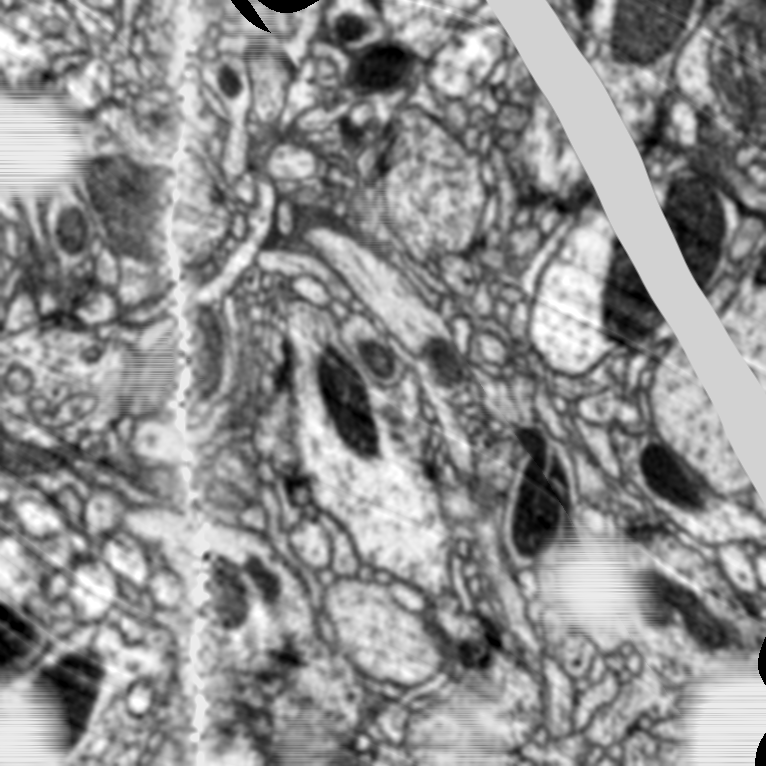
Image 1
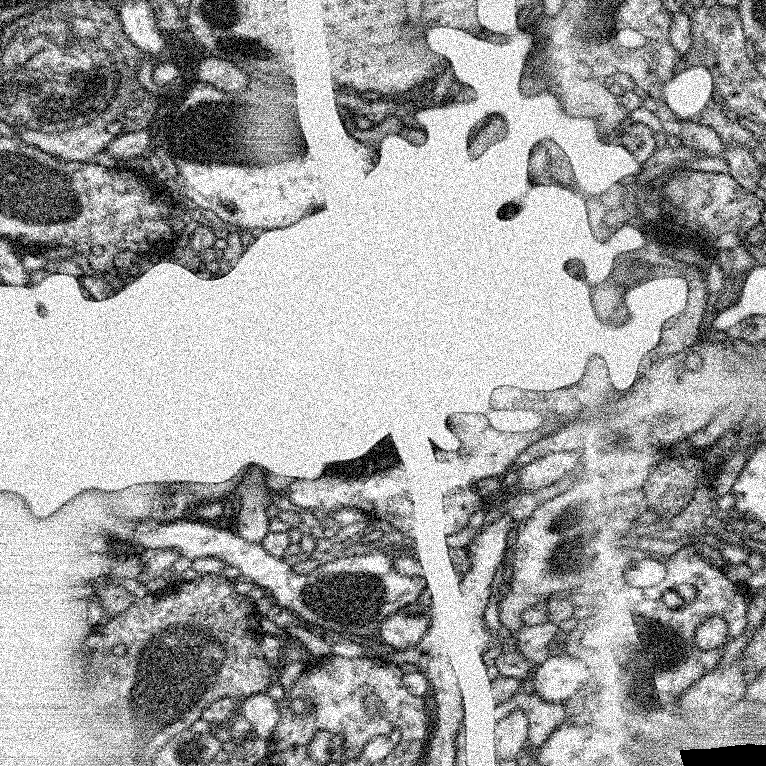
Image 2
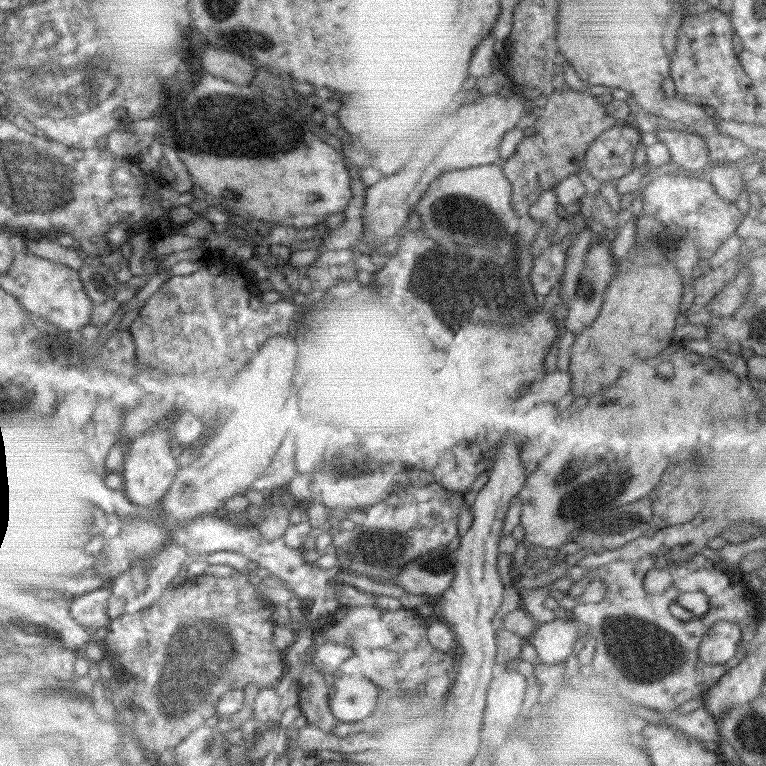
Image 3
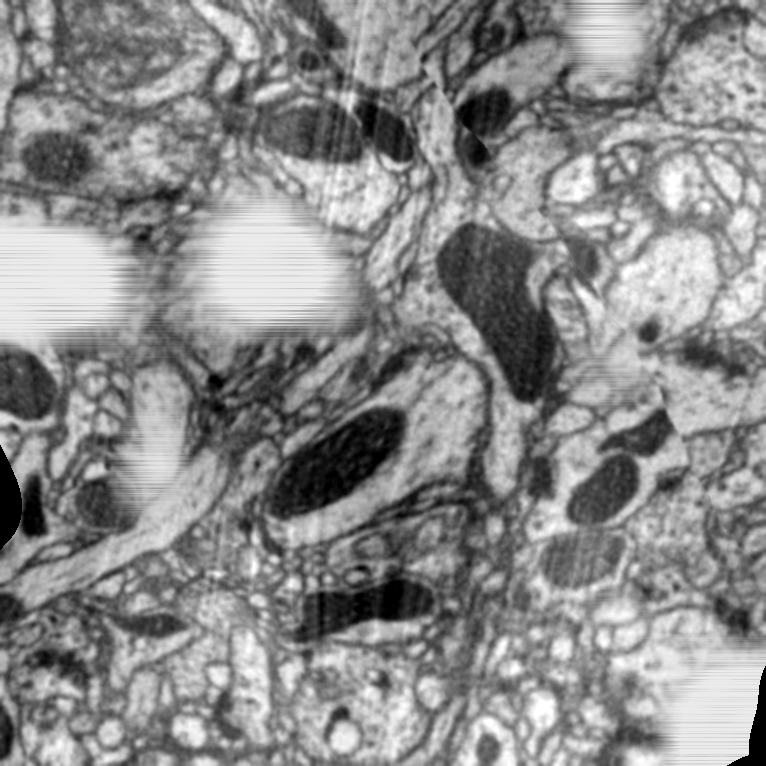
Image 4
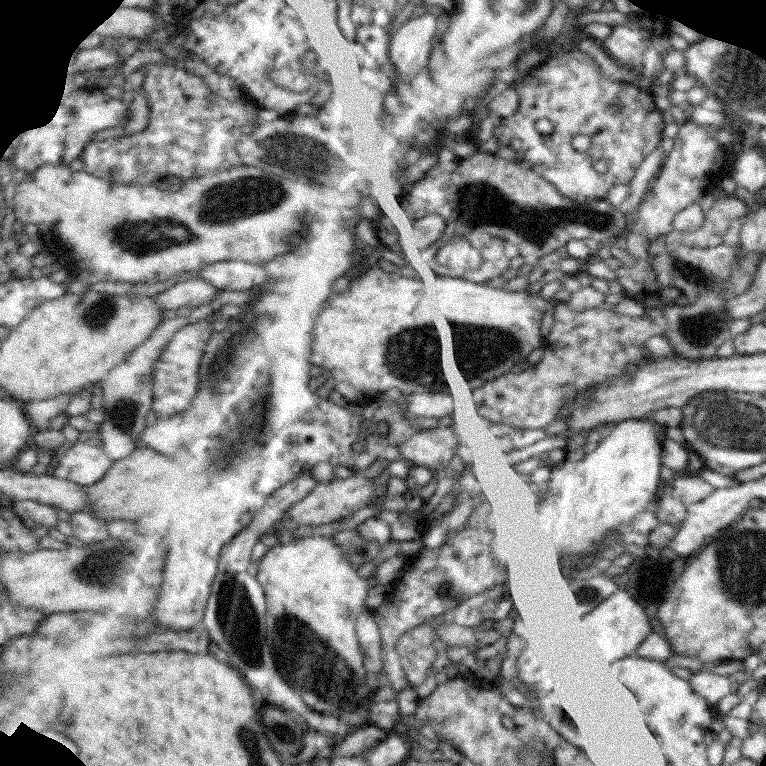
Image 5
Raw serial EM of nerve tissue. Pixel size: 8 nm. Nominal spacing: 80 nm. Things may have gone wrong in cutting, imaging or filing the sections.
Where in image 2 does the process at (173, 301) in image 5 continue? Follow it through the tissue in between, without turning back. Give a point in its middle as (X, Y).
(574, 438)

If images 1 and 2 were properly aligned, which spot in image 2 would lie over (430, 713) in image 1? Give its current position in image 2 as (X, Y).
(728, 284)

